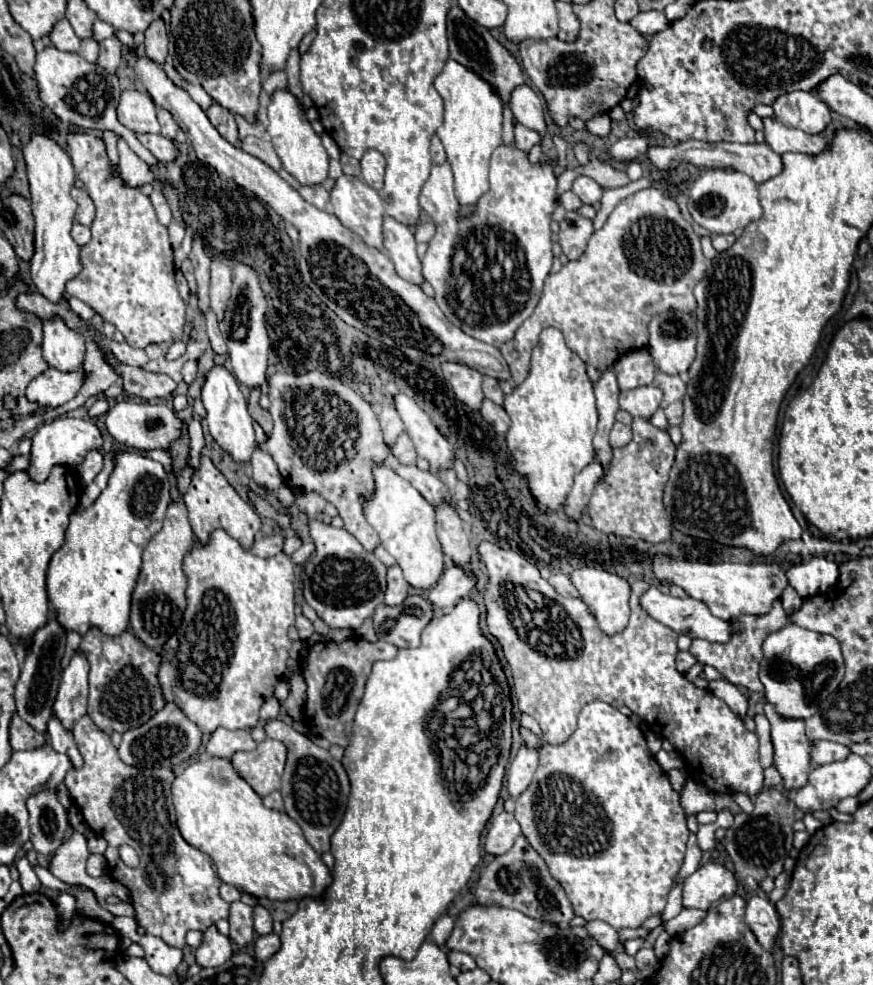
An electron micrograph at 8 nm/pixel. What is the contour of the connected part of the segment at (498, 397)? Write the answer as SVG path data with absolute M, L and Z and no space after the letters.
M483 377L483 393L487 399L491 399L497 405L503 405L503 393L499 387L499 381L493 377Z

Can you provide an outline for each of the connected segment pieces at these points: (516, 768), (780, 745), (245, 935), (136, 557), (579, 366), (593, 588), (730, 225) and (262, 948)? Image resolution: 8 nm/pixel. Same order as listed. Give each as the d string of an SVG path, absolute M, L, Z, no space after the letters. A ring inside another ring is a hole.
M521 745L517 757L513 759L507 771L507 791L513 799L517 799L531 783L537 769L537 749L529 749Z
M765 705L765 715L771 723L771 739L775 745L775 769L783 777L783 785L787 791L799 789L799 787L803 787L803 783L807 783L807 775L811 771L811 755L809 755L811 745L809 745L809 739L805 735L805 721L783 719L775 713L773 705Z
M235 901L231 903L231 911L229 911L229 939L233 943L237 943L239 947L249 945L255 939L255 931L253 931L253 907Z
M123 453L117 457L109 485L89 509L77 509L71 515L69 527L65 531L65 543L49 561L47 595L55 611L55 619L63 623L63 629L67 633L77 631L79 635L85 635L91 627L97 627L99 631L103 631L103 635L117 637L129 627L131 591L135 589L135 579L141 571L141 553L147 547L149 539L161 529L169 505L170 483L161 463L135 453Z
M549 327L541 333L529 377L505 397L503 407L511 417L505 441L515 459L515 471L527 479L539 509L555 513L565 503L573 477L593 461L591 441L597 427L593 383L585 373L585 363L565 345L557 329Z
M585 565L583 569L576 569L571 573L571 583L577 587L583 603L587 603L591 615L595 615L599 629L605 635L617 635L627 627L629 621L629 583L619 575L607 573L605 569L597 569L595 565Z
M707 169L689 189L687 209L693 221L699 223L709 233L737 233L751 221L761 217L757 183L749 175L733 169Z
M269 933L269 935L263 935L263 937L257 937L255 941L255 959L259 959L261 963L265 963L271 955L277 953L281 941L275 933Z

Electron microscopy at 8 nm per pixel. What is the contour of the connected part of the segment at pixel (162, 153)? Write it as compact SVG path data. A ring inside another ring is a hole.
M137 135L143 147L147 147L159 161L173 161L177 157L177 147L171 139L165 139L163 135Z

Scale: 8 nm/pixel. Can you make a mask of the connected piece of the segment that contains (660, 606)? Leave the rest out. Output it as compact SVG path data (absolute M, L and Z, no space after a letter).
M649 587L639 597L639 603L655 621L671 627L677 635L687 635L691 639L705 639L705 641L711 641L711 643L727 643L733 637L733 623L715 617L703 601L697 601L693 597L677 599L677 597L661 593L657 587Z

